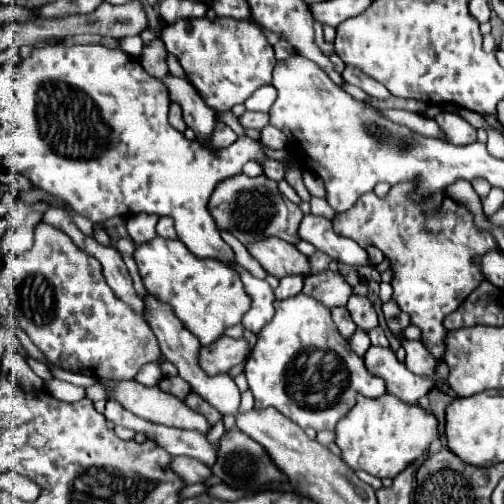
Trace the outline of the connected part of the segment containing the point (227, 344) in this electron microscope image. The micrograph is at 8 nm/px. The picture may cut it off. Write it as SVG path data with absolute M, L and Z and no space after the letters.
M219 337L215 343L201 347L201 367L209 375L227 373L231 367L241 365L249 359L251 345L245 337L231 339L231 337Z

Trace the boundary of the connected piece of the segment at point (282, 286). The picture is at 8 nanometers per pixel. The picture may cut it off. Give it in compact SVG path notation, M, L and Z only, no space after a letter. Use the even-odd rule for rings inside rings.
M301 275L283 277L283 279L279 281L279 287L275 289L275 297L277 297L277 299L295 297L297 293L301 293L301 289L303 289L303 277L301 277Z

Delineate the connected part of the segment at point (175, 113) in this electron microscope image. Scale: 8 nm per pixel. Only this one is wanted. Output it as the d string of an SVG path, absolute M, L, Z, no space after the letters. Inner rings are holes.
M171 103L171 107L169 107L169 121L173 123L173 127L177 131L185 131L187 129L187 125L183 121L183 115L181 115L181 107L177 103Z

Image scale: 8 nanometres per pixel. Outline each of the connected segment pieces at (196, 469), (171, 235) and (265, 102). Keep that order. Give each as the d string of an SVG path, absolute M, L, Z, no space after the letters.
M173 457L171 459L171 469L187 485L189 483L201 483L203 479L207 479L211 475L211 469L207 465L203 465L201 461L193 459L193 457Z
M161 217L157 223L157 235L163 239L175 239L175 229L173 229L173 219L171 217Z
M261 85L247 101L245 107L249 111L269 111L273 101L275 101L275 87L273 85Z

